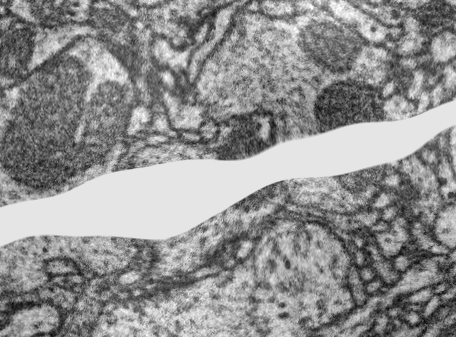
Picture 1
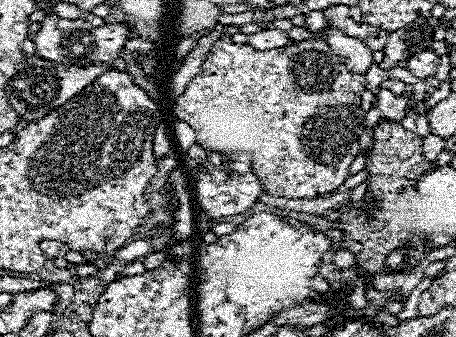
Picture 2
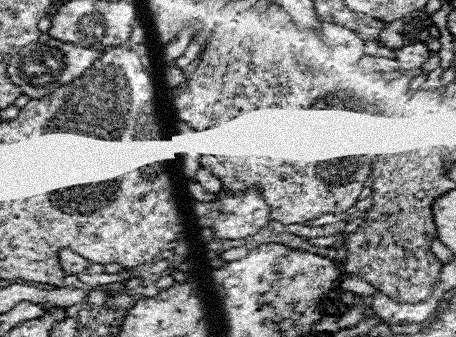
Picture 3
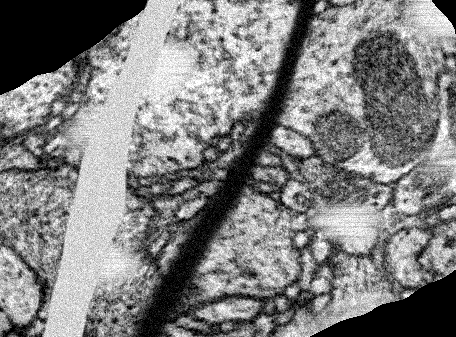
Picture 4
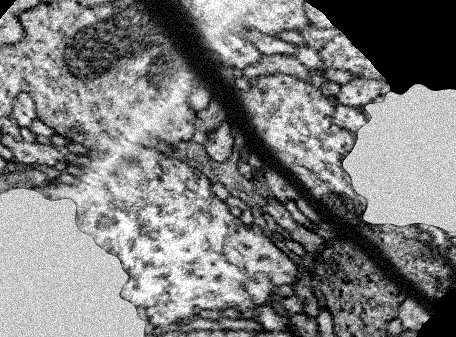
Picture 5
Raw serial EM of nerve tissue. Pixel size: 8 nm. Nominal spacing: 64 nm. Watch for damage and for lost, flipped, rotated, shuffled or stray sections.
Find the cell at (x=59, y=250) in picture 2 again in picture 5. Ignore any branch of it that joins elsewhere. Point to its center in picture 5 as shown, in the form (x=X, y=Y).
(x=23, y=109)

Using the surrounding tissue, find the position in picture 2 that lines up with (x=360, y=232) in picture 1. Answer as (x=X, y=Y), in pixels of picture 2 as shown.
(x=340, y=211)

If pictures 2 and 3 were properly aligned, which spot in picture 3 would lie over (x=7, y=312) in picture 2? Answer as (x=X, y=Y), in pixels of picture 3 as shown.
(x=26, y=324)

